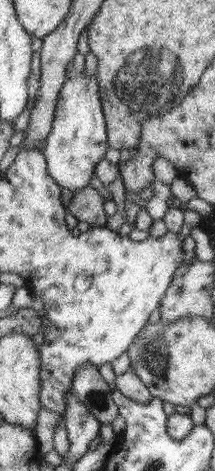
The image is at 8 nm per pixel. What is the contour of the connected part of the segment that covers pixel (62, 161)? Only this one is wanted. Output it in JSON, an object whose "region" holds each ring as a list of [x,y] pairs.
{"region":[[[83,70],[78,74],[70,73],[57,100],[53,123],[49,135],[44,141],[44,156],[48,174],[59,187],[73,191],[89,186],[95,166],[107,153],[108,135],[106,121],[99,97],[99,85],[96,76],[88,76]]]}

